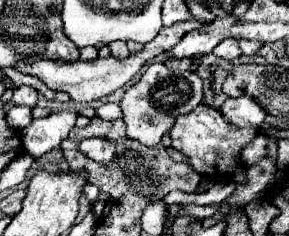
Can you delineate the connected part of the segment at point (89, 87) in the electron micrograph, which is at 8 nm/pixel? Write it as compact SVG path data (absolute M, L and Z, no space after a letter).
M192 17L184 23L174 23L172 27L162 27L158 37L150 43L146 43L142 47L142 51L138 53L132 53L130 57L124 57L124 59L116 59L116 57L98 57L94 61L74 61L74 63L64 63L64 61L36 61L36 63L30 63L30 65L24 65L24 63L18 63L18 71L24 71L28 75L34 75L34 77L40 77L50 89L54 91L66 91L74 101L80 101L80 103L88 103L88 101L94 101L94 99L100 99L112 91L116 91L118 87L124 87L138 71L142 65L146 65L150 59L154 59L156 55L160 55L162 51L168 51L170 47L174 47L182 37L184 33L192 31L192 29L198 29L198 27L204 27L206 23Z

